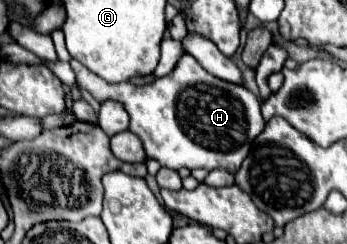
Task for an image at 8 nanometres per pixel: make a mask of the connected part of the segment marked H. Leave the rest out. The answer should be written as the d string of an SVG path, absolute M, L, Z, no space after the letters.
M185 54L171 74L167 74L163 78L155 78L151 84L145 84L145 86L135 86L131 82L109 84L109 82L101 80L99 76L95 76L93 72L89 72L89 68L85 68L77 60L71 60L71 68L77 76L77 86L85 88L99 104L103 104L107 100L115 100L115 102L123 104L123 108L129 114L129 130L143 142L143 150L145 150L147 158L157 160L165 168L171 168L171 170L223 168L229 172L237 172L241 168L241 162L245 160L253 140L257 138L257 134L263 132L259 98L243 86L213 78L191 54Z

